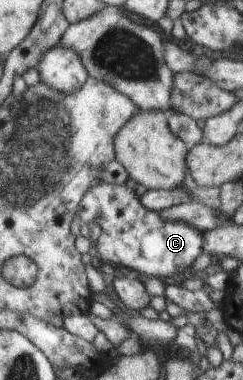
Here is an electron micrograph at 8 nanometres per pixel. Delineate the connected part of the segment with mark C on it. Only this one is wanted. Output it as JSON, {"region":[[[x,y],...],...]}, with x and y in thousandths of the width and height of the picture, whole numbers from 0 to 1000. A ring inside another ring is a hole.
{"region":[[[403,479],[337,524],[337,550],[317,568],[337,584],[391,597],[399,676],[465,700],[494,695],[547,724],[683,734],[700,724],[757,718],[831,671],[844,650],[835,605],[757,579],[687,579],[658,558],[593,545],[576,500],[543,500],[519,484]]]}

